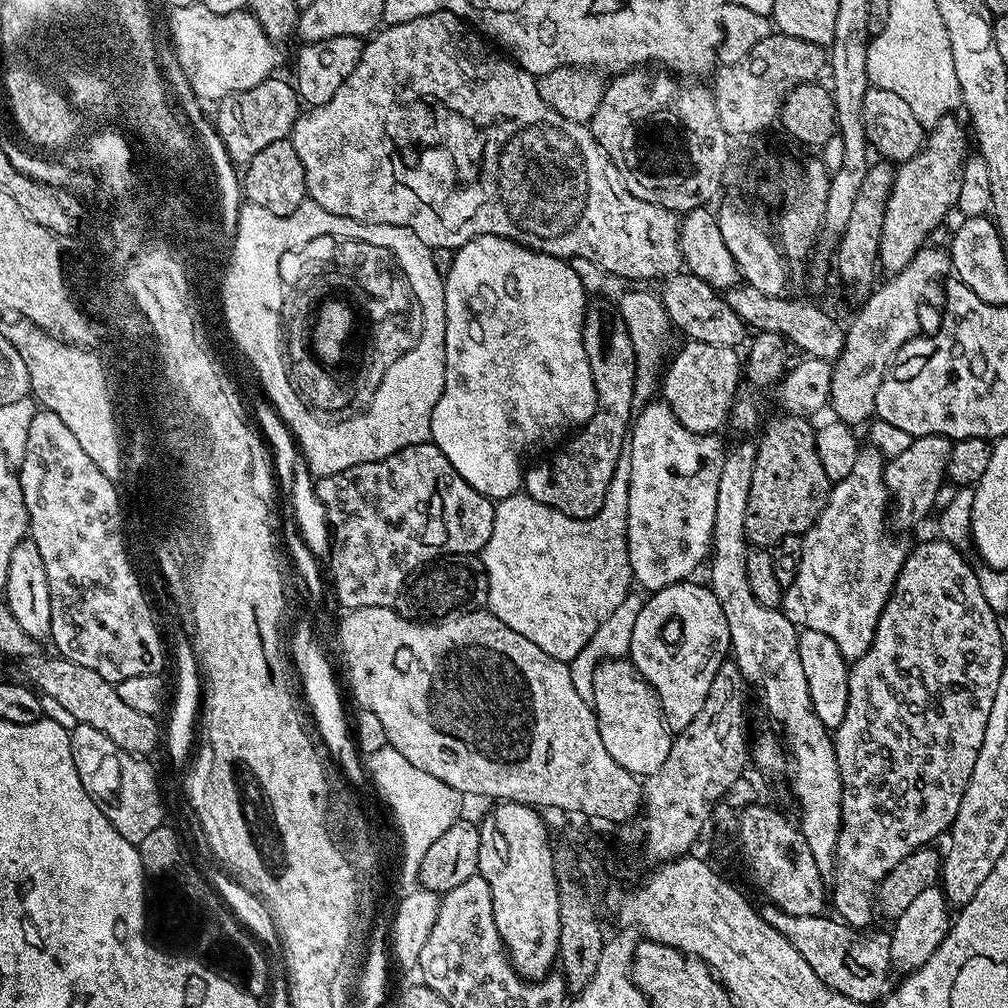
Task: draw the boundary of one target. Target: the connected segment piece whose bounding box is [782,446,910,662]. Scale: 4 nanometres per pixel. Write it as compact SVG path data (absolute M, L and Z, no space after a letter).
M861 447L854 462L854 470L850 470L846 478L831 485L824 508L811 528L803 533L802 566L798 566L798 578L794 578L794 582L790 582L790 586L784 589L782 611L786 618L797 629L813 628L834 638L834 646L838 646L838 650L849 662L866 654L866 650L872 645L878 618L892 596L892 588L910 551L909 545L895 540L888 533L890 497L888 488L884 485L885 463L885 457L881 456L879 448Z

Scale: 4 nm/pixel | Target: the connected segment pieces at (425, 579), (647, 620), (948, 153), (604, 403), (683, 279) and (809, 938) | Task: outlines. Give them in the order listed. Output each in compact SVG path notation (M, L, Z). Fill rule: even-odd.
M453 552L451 556L437 556L409 576L400 588L394 605L396 613L407 620L439 622L449 616L481 611L488 602L488 575L479 555Z
M681 582L653 591L643 601L641 614L634 623L633 640L629 653L633 668L639 672L646 683L656 691L660 699L660 710L664 713L664 723L668 731L675 734L690 726L694 718L698 718L698 710L702 710L702 702L706 702L706 694L710 694L710 682L714 679L720 665L725 662L731 649L729 627L718 598L711 587L692 582Z
M949 114L939 120L927 133L920 152L895 169L892 189L884 206L877 252L879 267L883 271L885 268L885 273L901 272L913 263L929 243L928 235L943 222L948 211L956 208L960 171L964 169L964 158L970 148L965 125L960 125L956 118Z
M604 300L597 304L589 303L584 309L584 349L590 362L590 374L594 378L594 414L567 441L568 452L553 458L552 468L548 464L536 464L533 468L531 465L524 473L522 485L530 498L575 520L588 520L602 510L606 490L616 473L618 458L625 455L630 425L634 420L631 398L634 397L635 350L617 309L608 308Z
M681 270L672 276L663 277L660 286L661 288L658 288L660 301L664 304L671 327L676 332L685 332L688 340L706 342L710 346L736 348L740 343L741 345L745 343L746 326L742 318L738 318L738 314L730 310L723 295L706 282L702 282L702 278L693 276L687 270Z
M765 903L763 907L764 921L774 926L774 930L778 930L778 934L782 934L786 942L790 942L790 946L794 946L794 950L798 950L798 954L802 954L806 962L810 962L810 970L814 970L814 974L818 974L818 978L822 978L822 982L826 982L830 990L838 990L838 994L846 994L846 998L854 998L854 1002L862 1002L865 1006L872 1006L875 1000L876 1003L883 1001L884 997L893 991L894 983L892 984L891 976L893 966L890 954L892 937L887 931L872 932L873 930L850 928L843 920L833 918L831 915L828 917L828 914L795 916L786 914L781 908L775 908L770 903Z

